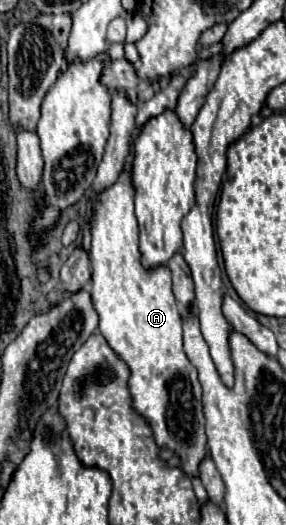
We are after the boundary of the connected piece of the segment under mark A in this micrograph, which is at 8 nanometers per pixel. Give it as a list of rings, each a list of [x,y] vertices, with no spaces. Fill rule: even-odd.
[[[126,172],[120,174],[118,182],[108,188],[106,192],[100,194],[98,198],[98,204],[96,204],[96,212],[94,212],[94,218],[92,218],[92,250],[90,250],[90,264],[92,264],[92,304],[100,316],[100,334],[108,340],[110,348],[128,364],[130,368],[130,378],[128,378],[128,388],[130,388],[130,394],[132,394],[132,408],[136,414],[140,414],[152,428],[152,434],[154,434],[154,440],[156,444],[162,448],[162,450],[172,450],[178,458],[180,458],[180,470],[188,476],[188,478],[198,478],[200,476],[200,462],[204,462],[208,458],[208,438],[206,438],[206,430],[204,430],[204,424],[206,424],[206,418],[204,418],[204,404],[202,404],[202,386],[198,382],[198,376],[196,376],[196,368],[190,364],[186,352],[184,352],[184,340],[182,340],[182,316],[180,316],[180,306],[176,304],[176,298],[174,298],[174,292],[172,292],[172,280],[170,280],[170,272],[166,266],[162,268],[156,268],[156,270],[144,270],[144,266],[140,264],[140,250],[138,250],[138,224],[136,224],[136,216],[134,216],[134,188],[132,188],[132,182],[128,178]]]

